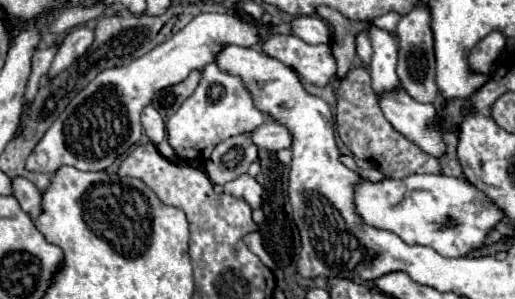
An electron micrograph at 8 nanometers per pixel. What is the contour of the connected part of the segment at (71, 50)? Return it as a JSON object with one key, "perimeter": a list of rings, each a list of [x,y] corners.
{"perimeter":[[[78,26],[74,30],[68,32],[68,36],[62,40],[60,50],[50,66],[48,76],[54,76],[56,72],[62,72],[64,68],[68,68],[78,56],[82,56],[94,42],[94,30],[88,26]]]}

